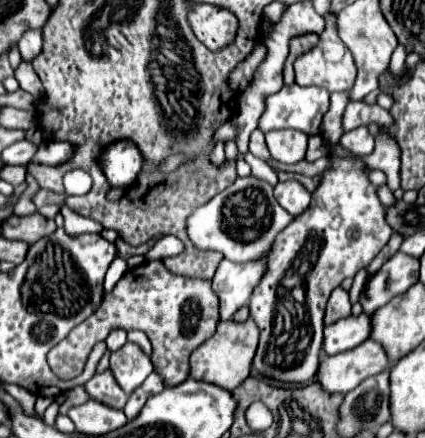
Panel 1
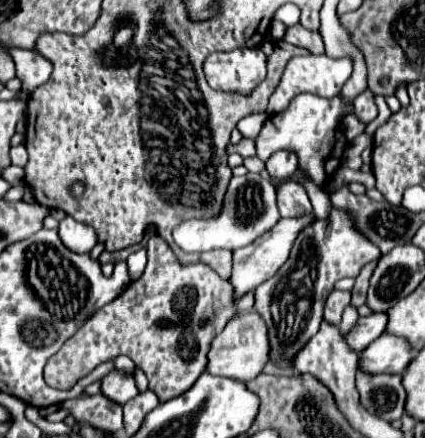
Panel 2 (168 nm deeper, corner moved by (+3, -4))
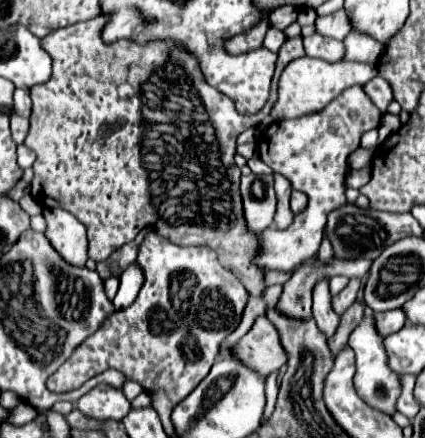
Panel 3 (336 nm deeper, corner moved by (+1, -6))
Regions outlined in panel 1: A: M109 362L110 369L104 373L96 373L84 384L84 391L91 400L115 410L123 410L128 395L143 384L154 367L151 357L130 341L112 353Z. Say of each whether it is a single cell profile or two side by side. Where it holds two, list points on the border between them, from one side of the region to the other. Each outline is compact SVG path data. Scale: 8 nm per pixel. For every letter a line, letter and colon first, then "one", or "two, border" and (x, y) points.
A: two, border (110, 369), (110, 373), (118, 386), (127, 395)

